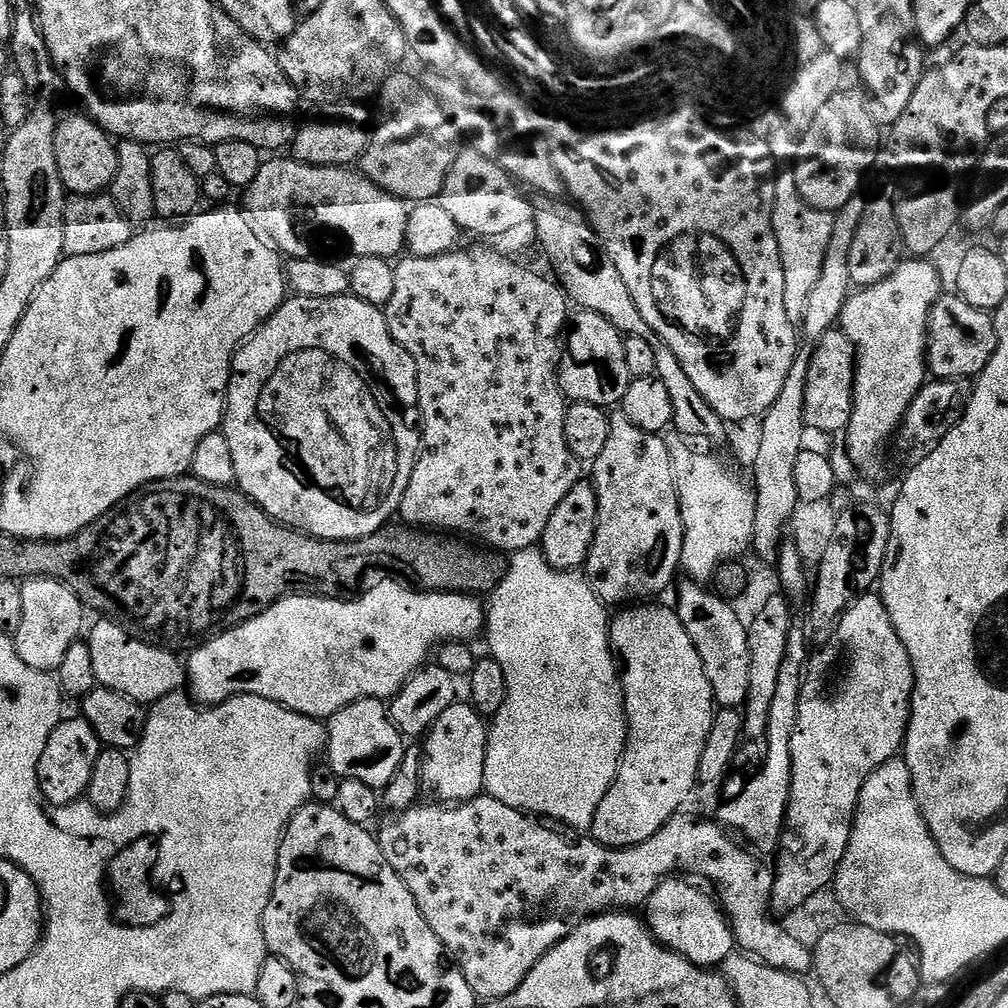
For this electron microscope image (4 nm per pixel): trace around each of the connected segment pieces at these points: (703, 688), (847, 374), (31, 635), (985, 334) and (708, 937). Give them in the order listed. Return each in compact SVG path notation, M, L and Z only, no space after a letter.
M644 602L639 606L628 606L611 617L608 625L608 640L612 644L612 651L622 665L622 683L624 686L624 713L628 719L628 741L624 747L624 760L616 775L616 780L610 786L606 798L602 798L602 806L598 806L598 814L594 814L594 822L590 829L591 839L608 848L629 848L635 844L646 842L646 838L660 836L669 827L673 816L681 811L680 807L688 800L688 795L698 788L700 775L698 762L702 762L702 750L706 750L706 738L710 738L710 726L716 717L718 705L712 696L710 678L706 678L706 670L702 666L702 658L698 658L698 650L694 650L694 642L690 642L690 634L686 634L686 626L678 618L678 614L671 607L659 608L659 603Z
M833 330L822 334L820 340L815 341L812 348L812 361L810 362L810 374L806 374L806 410L804 422L809 429L816 432L840 432L847 429L852 413L852 399L854 398L854 374L856 373L856 351L854 342L846 338L846 334L839 330Z
M39 576L36 580L26 580L20 584L22 590L22 626L14 634L16 649L26 666L39 672L55 673L62 666L62 658L66 658L66 650L81 639L80 627L84 624L86 609L80 599L74 595L62 580L48 580Z
M955 294L941 295L928 323L928 370L937 380L969 380L979 376L998 346L993 313L983 312Z
M669 878L662 881L658 890L654 890L654 894L648 899L646 923L659 944L666 945L670 951L678 953L700 968L712 970L723 965L733 955L736 939L732 933L732 925L715 895L707 891L704 893L691 883L695 884L688 878Z

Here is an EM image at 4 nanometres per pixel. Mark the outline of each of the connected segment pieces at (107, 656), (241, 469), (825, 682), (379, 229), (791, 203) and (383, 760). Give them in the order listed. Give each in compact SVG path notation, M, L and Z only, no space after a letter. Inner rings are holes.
M100 618L92 628L92 633L87 633L86 643L90 646L90 659L94 661L94 674L99 687L109 688L118 694L126 694L131 700L140 704L151 706L166 694L177 691L186 680L186 664L175 652L169 652L159 643L150 644L147 640L137 638L123 623L112 618Z
M293 295L285 299L285 302L277 312L273 314L264 324L261 324L258 331L249 340L241 344L236 351L236 357L232 359L232 377L228 387L228 406L224 409L224 423L222 431L226 442L230 442L230 455L234 457L234 470L236 471L236 484L239 491L243 492L253 504L258 504L260 509L268 516L271 516L277 524L283 524L289 528L295 528L297 532L307 532L309 536L317 536L320 540L361 540L364 536L374 534L379 528L385 527L399 513L400 503L406 494L406 486L410 482L410 474L416 465L416 457L420 455L420 437L422 425L420 423L420 403L418 402L418 378L414 358L410 358L408 352L394 342L390 330L386 326L386 318L381 309L370 306L370 302L362 302L362 298L354 295L335 296L334 298L306 298L305 296Z
M865 594L853 600L829 632L832 633L828 641L809 655L808 665L804 668L802 694L798 702L798 726L794 726L790 742L792 781L786 831L774 863L773 913L793 912L802 906L802 902L806 902L806 898L825 891L835 881L846 846L850 846L862 786L866 786L866 778L870 778L878 766L901 755L904 736L908 732L908 719L912 717L912 691L916 689L916 675L910 654L906 654L906 646L902 646L902 638L898 638L894 622L890 622L890 614L886 614L886 606L879 595Z
M295 158L265 159L258 170L258 178L254 178L243 196L243 207L253 225L285 257L293 260L310 255L308 239L315 228L329 228L345 236L357 257L392 260L401 255L400 251L405 251L408 243L409 205L374 186L374 182L348 166L327 168L303 164Z
M783 169L777 173L772 221L786 278L786 314L793 322L803 321L810 294L822 275L826 246L830 246L830 234L834 234L832 217L833 213L823 212L805 202L798 190L795 171Z
M359 700L334 714L327 721L326 763L341 780L366 782L366 786L377 790L387 787L406 749L405 737L394 726L388 713L388 704L383 700Z

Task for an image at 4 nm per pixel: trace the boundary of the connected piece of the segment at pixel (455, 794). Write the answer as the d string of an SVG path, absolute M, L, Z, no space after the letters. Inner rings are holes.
M471 703L452 704L423 737L421 789L440 802L463 802L481 795L484 792L488 730L485 717Z

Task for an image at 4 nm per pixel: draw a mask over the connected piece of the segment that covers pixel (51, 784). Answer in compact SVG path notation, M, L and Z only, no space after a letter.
M61 719L54 734L50 734L46 750L42 750L42 758L38 762L38 782L45 801L49 805L77 803L88 791L90 776L94 774L94 762L98 762L101 750L98 734L92 729L88 720Z

